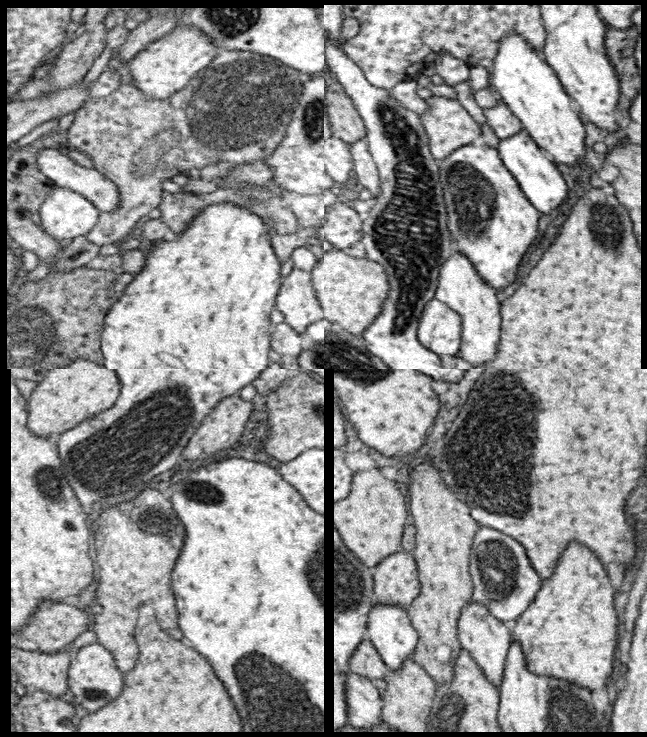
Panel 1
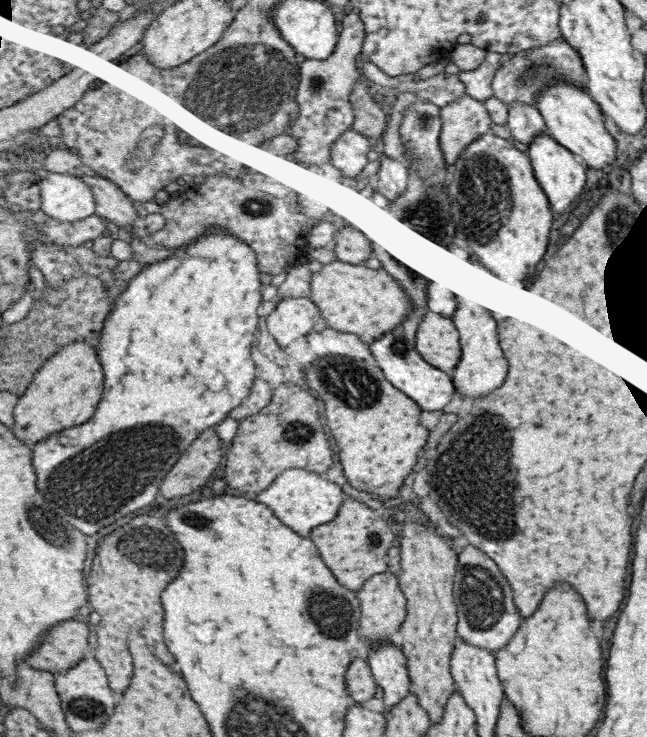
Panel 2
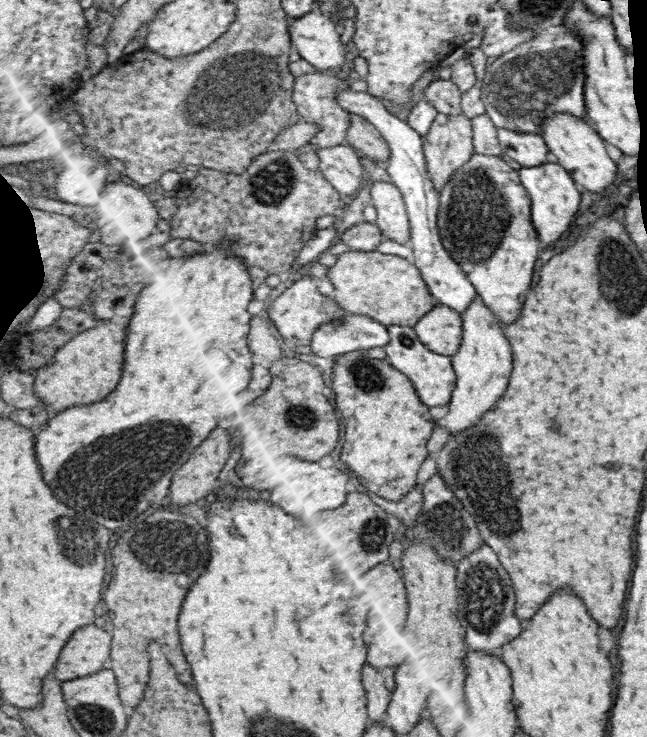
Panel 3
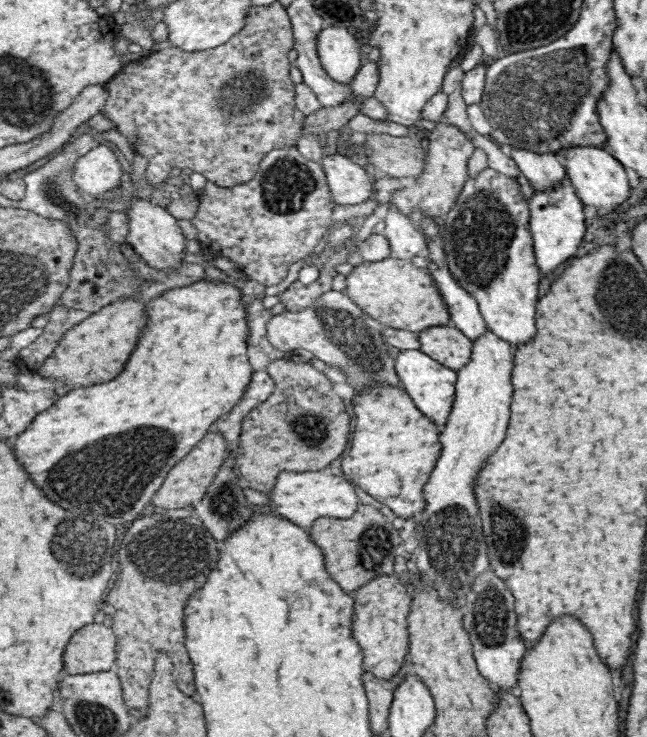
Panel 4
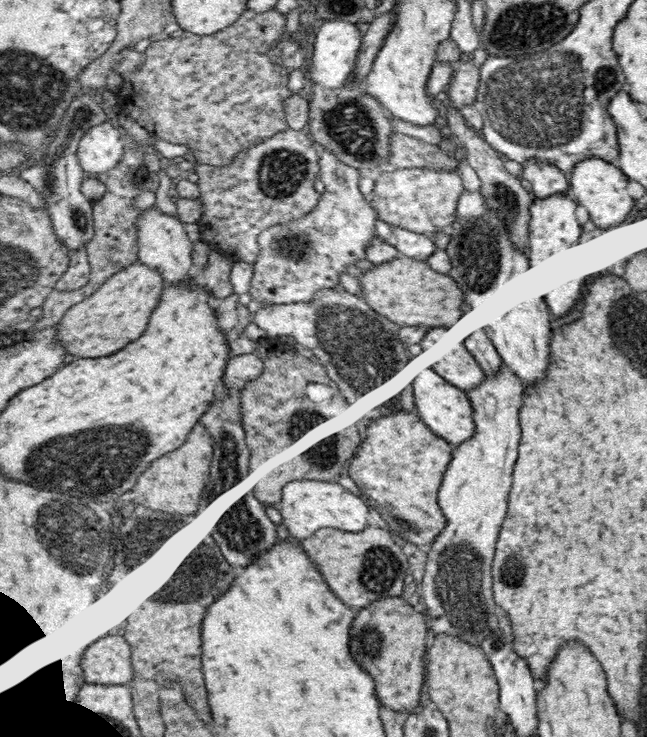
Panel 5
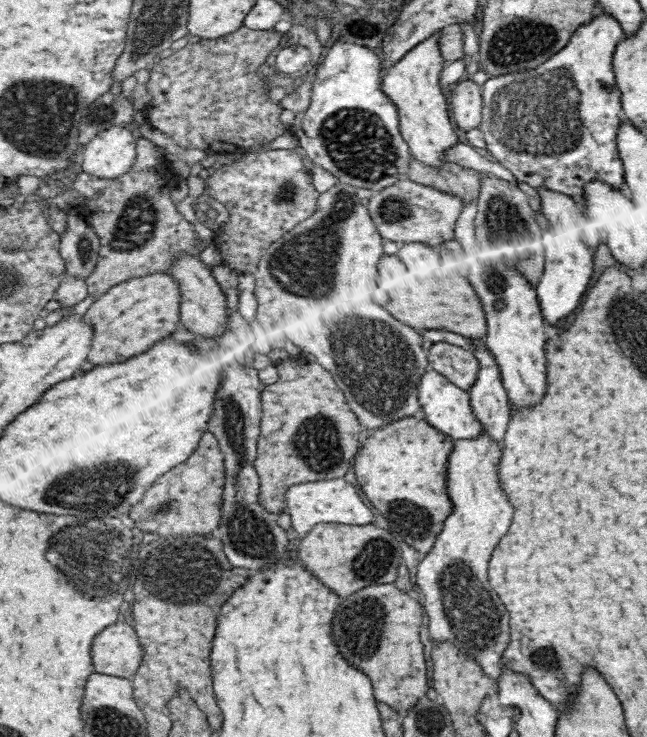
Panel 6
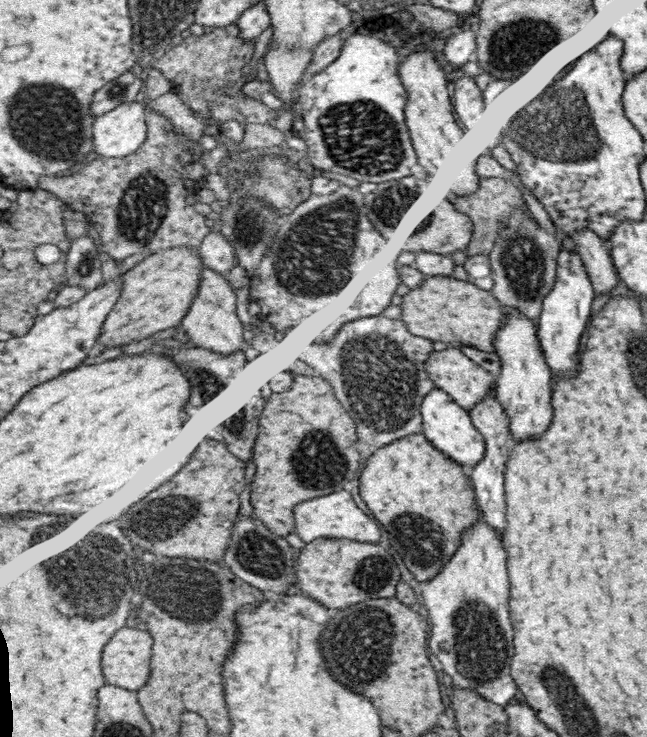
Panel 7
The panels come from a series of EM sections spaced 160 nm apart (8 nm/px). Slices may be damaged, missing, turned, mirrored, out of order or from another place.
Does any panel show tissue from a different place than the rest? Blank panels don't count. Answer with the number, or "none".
none

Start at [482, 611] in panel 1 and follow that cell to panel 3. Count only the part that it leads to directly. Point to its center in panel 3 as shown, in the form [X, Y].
[487, 681]

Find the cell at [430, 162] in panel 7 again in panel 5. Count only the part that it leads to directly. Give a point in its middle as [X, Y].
[423, 4]

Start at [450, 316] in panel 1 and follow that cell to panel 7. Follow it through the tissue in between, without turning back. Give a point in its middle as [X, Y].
[466, 382]

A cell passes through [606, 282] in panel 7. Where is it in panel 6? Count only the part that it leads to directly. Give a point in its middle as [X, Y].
[560, 211]

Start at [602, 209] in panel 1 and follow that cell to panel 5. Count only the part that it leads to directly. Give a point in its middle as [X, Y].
[568, 575]

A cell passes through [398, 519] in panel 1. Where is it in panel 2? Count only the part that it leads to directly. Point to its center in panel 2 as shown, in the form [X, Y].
[358, 544]

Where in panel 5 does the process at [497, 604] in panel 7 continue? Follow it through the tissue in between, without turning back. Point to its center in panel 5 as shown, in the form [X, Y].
[456, 589]

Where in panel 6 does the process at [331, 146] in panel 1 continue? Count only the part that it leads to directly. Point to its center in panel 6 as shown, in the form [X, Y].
[324, 266]

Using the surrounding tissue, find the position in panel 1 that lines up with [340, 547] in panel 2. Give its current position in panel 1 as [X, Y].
[356, 529]

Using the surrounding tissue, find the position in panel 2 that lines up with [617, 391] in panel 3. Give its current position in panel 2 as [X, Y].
[615, 407]

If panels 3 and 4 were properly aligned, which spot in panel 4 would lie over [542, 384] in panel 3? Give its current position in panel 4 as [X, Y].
[546, 389]

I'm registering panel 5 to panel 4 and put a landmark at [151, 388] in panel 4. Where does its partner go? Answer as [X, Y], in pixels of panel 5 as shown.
[141, 373]

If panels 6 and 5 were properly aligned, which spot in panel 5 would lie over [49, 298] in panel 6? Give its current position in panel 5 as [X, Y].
[48, 287]

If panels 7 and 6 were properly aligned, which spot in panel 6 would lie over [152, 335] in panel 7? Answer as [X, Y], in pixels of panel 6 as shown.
[152, 343]

